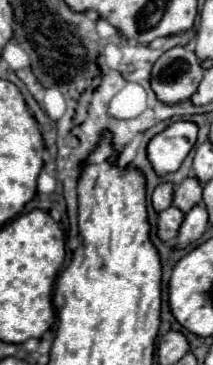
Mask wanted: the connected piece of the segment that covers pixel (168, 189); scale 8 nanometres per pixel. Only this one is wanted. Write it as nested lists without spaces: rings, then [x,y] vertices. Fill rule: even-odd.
[[[160,183],[154,193],[152,193],[152,205],[156,211],[164,211],[172,205],[172,195],[174,195],[174,185],[172,183]]]

